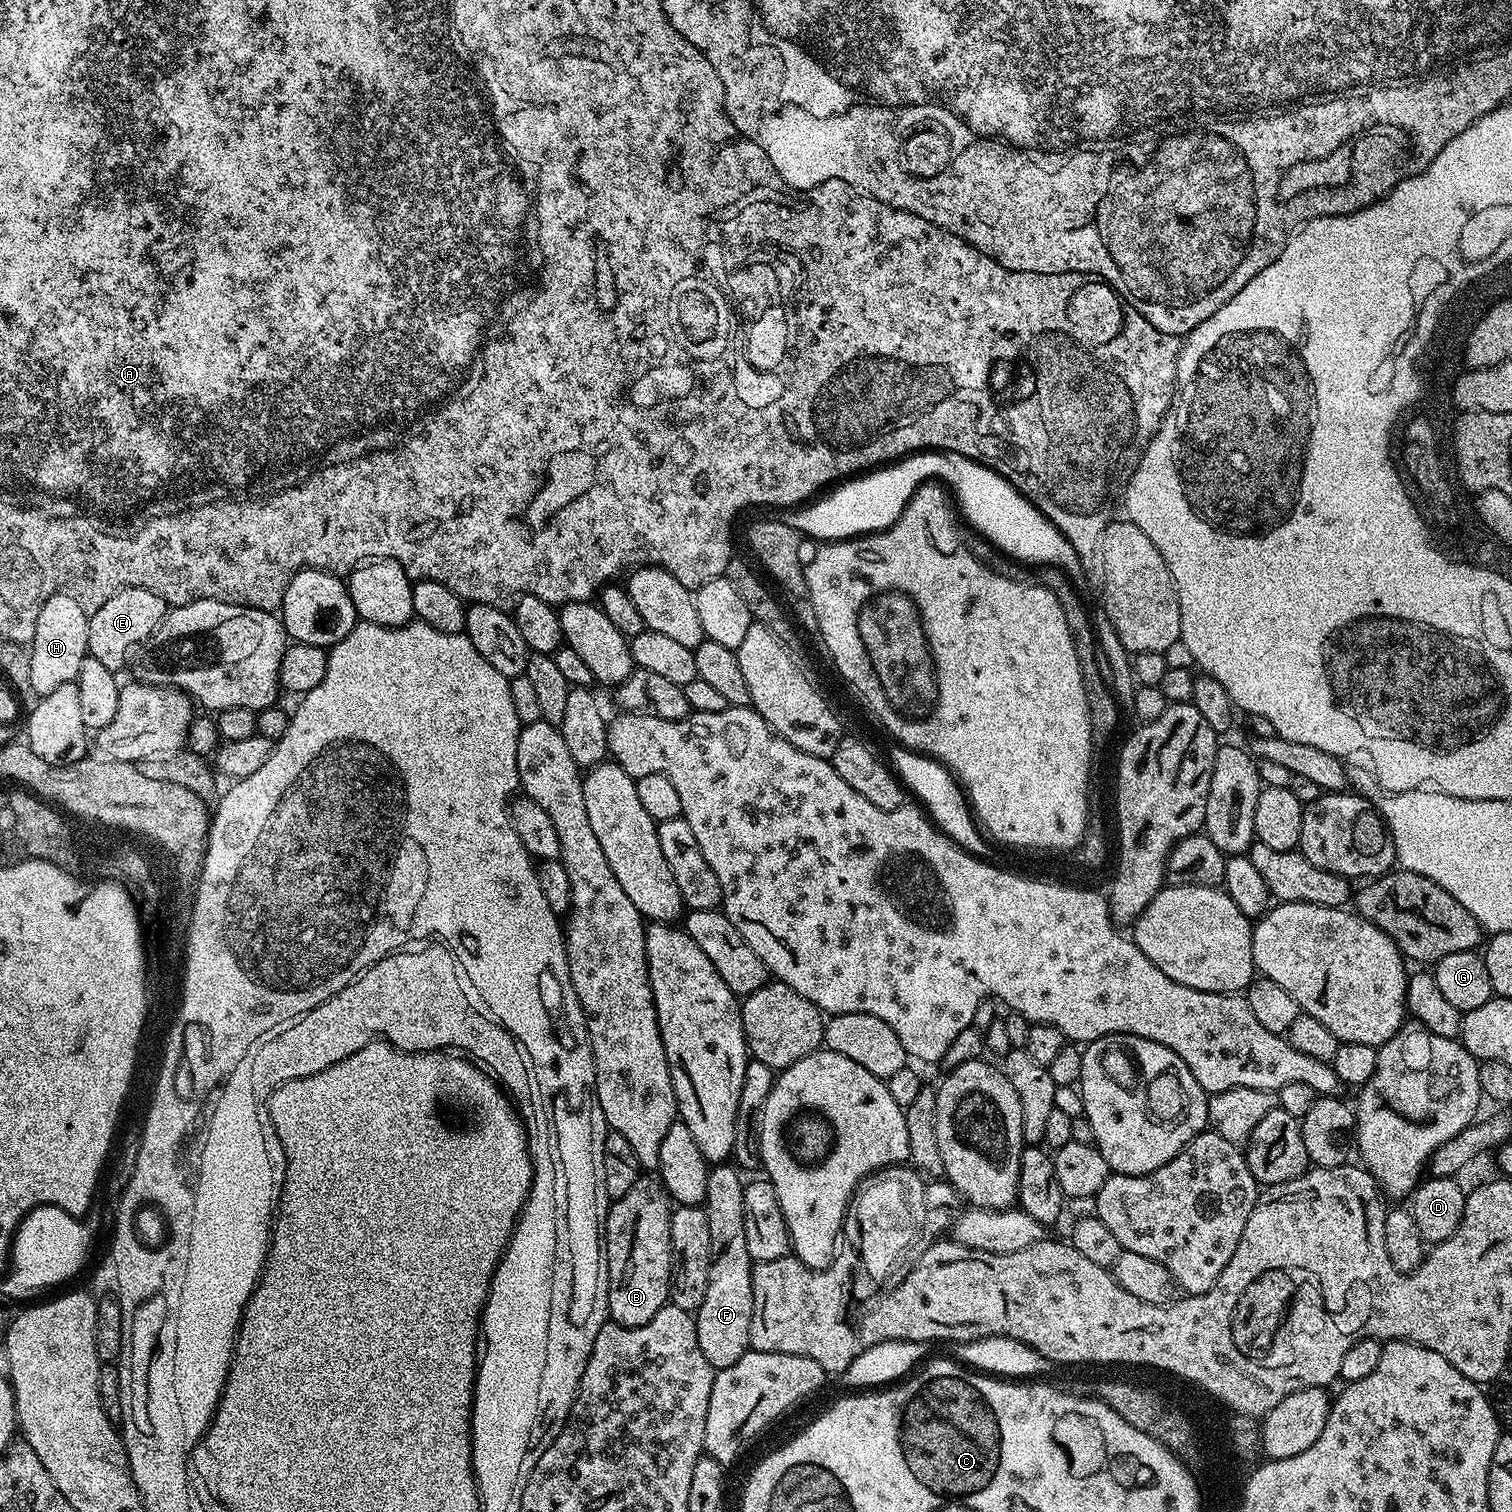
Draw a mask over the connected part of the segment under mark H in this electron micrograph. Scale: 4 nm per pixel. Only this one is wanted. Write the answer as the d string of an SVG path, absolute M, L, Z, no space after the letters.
M67 591L55 592L42 606L38 614L38 622L34 626L34 638L30 642L30 686L37 697L50 694L50 690L58 690L58 686L73 683L88 656L88 618L90 613L81 606L79 600Z

